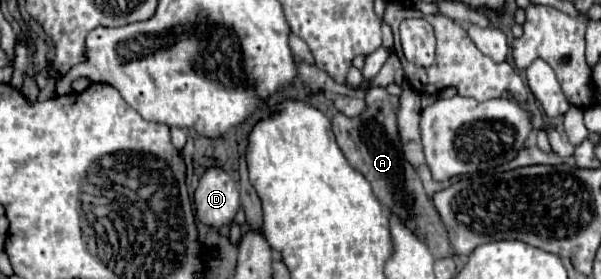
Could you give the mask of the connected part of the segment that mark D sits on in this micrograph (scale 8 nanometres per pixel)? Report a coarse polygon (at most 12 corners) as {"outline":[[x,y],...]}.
{"outline":[[219,167],[199,179],[197,219],[223,227],[239,211],[237,183]]}

